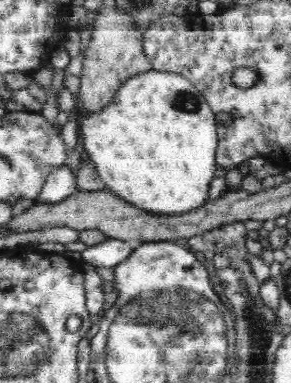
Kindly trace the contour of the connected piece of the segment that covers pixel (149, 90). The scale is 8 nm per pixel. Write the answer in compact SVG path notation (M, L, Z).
M147 71L141 76L131 77L110 103L109 107L103 108L101 112L89 112L78 125L81 131L80 139L83 139L83 147L87 151L90 161L96 167L100 178L105 182L108 191L115 191L115 195L123 198L129 204L143 209L145 212L154 212L160 216L178 216L185 212L193 212L207 201L209 183L213 179L216 169L216 157L218 149L218 125L215 121L215 113L209 107L202 92L197 90L191 81L175 73Z

